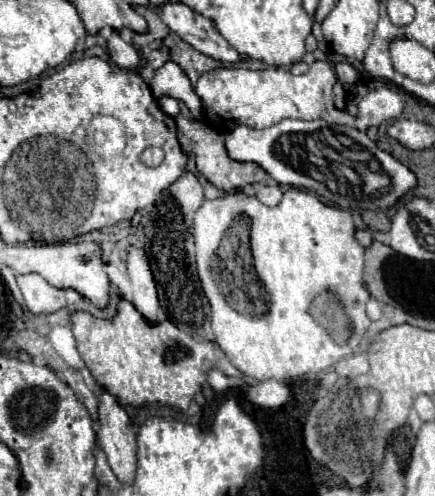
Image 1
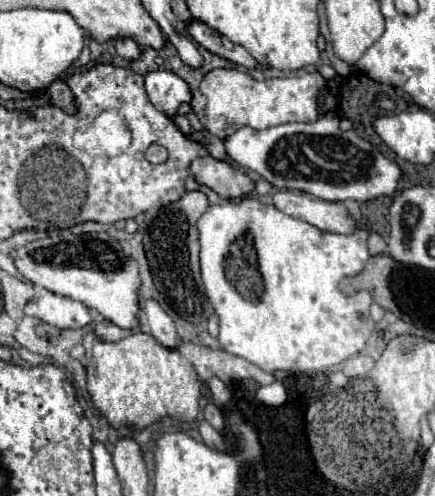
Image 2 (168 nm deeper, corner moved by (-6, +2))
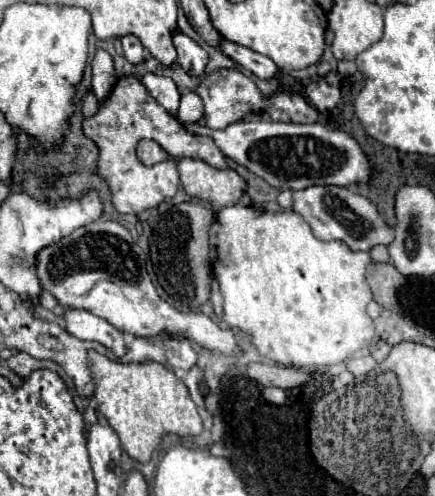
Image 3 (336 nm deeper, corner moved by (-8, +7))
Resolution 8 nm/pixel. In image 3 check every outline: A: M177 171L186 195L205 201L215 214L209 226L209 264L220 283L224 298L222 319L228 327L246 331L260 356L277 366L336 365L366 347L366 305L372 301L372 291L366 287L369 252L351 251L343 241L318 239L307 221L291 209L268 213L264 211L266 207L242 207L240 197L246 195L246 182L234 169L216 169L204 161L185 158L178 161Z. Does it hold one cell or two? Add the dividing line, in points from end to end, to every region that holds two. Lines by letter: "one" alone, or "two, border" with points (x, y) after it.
A: two, border (240, 202), (221, 208), (215, 214)

